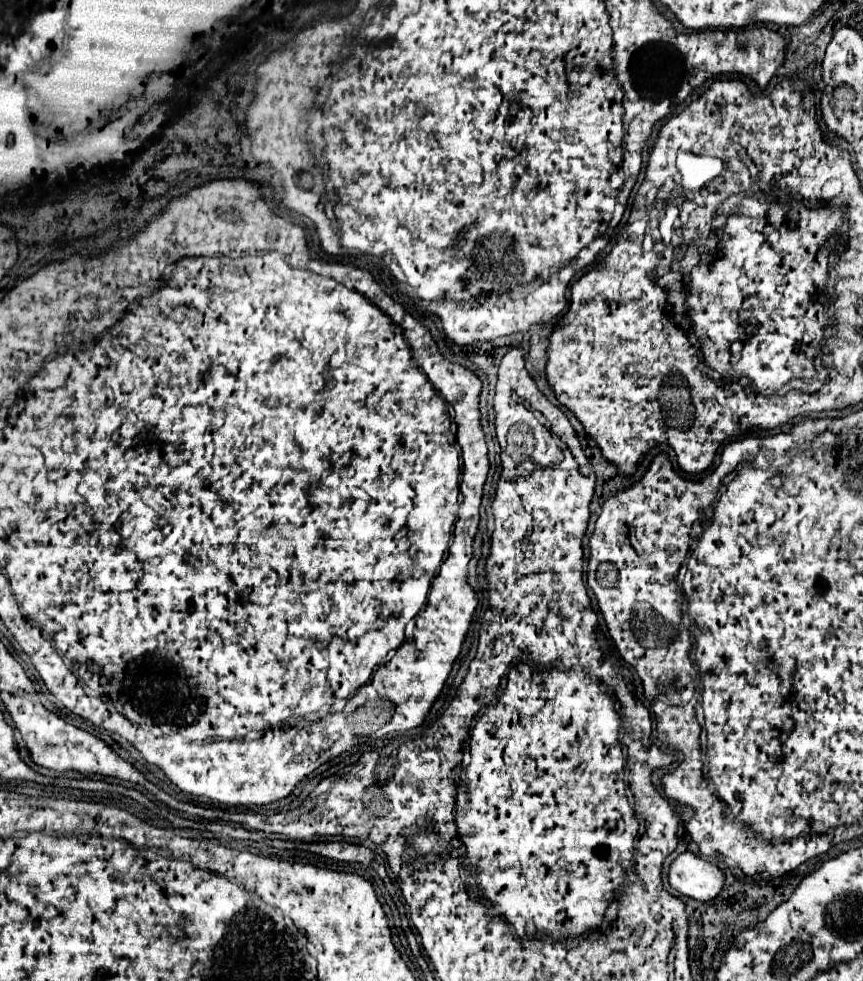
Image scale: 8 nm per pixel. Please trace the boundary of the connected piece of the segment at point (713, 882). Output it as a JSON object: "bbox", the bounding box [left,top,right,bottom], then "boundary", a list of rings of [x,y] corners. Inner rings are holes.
{"bbox":[668,851,724,901],"boundary":[[[684,851],[672,861],[668,883],[686,897],[696,901],[712,901],[722,889],[724,875],[716,865],[696,857],[692,851]]]}

